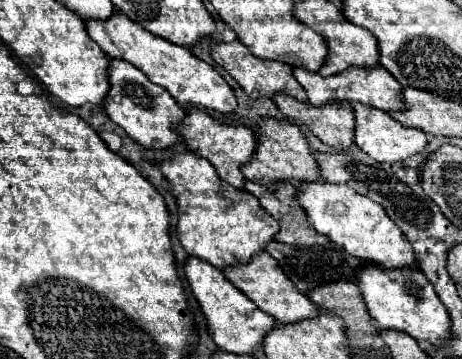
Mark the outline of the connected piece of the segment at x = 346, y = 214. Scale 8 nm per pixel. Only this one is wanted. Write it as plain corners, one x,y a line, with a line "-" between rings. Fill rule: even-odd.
312,182
312,184
298,186
298,202
302,202
300,206
306,210
312,226
320,234
326,234
334,244
342,246
348,254
384,266
388,270
418,268
418,262
414,258
414,248
410,246
410,242
406,242
402,230
398,230
392,218
374,200
342,184

